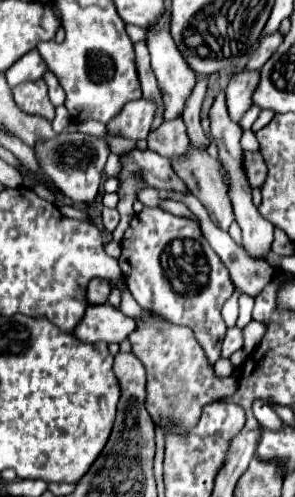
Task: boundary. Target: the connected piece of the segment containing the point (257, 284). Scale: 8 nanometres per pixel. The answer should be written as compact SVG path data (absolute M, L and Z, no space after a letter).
M147 187L147 189L141 189L141 191L137 193L137 199L139 199L143 205L151 205L151 207L157 207L159 199L163 199L163 197L177 199L177 201L185 203L185 205L191 209L191 213L193 213L193 215L199 219L199 223L203 225L203 235L205 235L205 239L209 241L209 245L213 247L213 251L215 251L215 253L221 257L221 261L225 263L225 267L227 267L227 271L229 271L229 277L231 277L231 281L233 281L233 285L235 285L235 291L239 291L239 293L243 293L243 295L249 295L249 297L257 297L257 293L261 293L263 287L271 281L273 267L271 267L269 263L265 263L265 261L255 261L255 259L251 259L251 257L247 255L247 251L231 239L231 235L229 235L227 231L221 231L219 227L215 227L213 221L209 219L207 209L203 209L201 201L199 201L197 197L193 197L191 193L181 195L181 193L169 193L169 191L155 191L155 189L149 189L149 187Z

